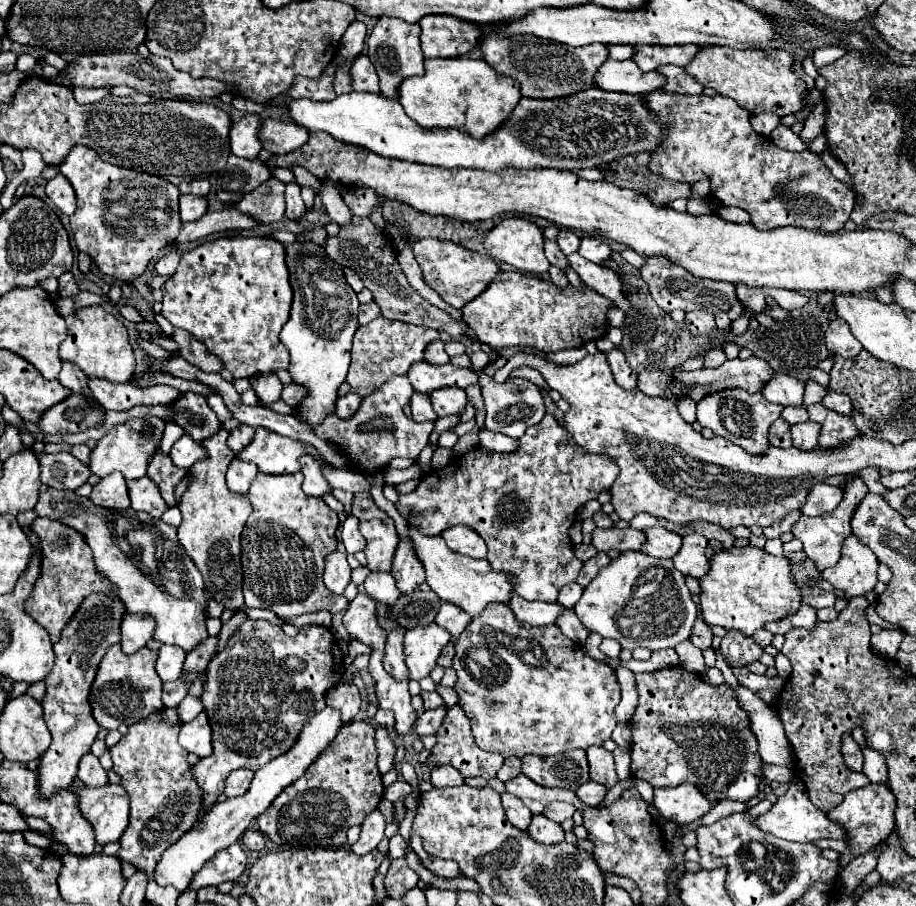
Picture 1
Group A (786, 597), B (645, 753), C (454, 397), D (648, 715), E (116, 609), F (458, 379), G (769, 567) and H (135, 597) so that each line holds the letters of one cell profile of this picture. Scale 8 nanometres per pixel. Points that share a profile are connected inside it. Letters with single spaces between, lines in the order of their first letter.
A G
B D
C
E
F
H

